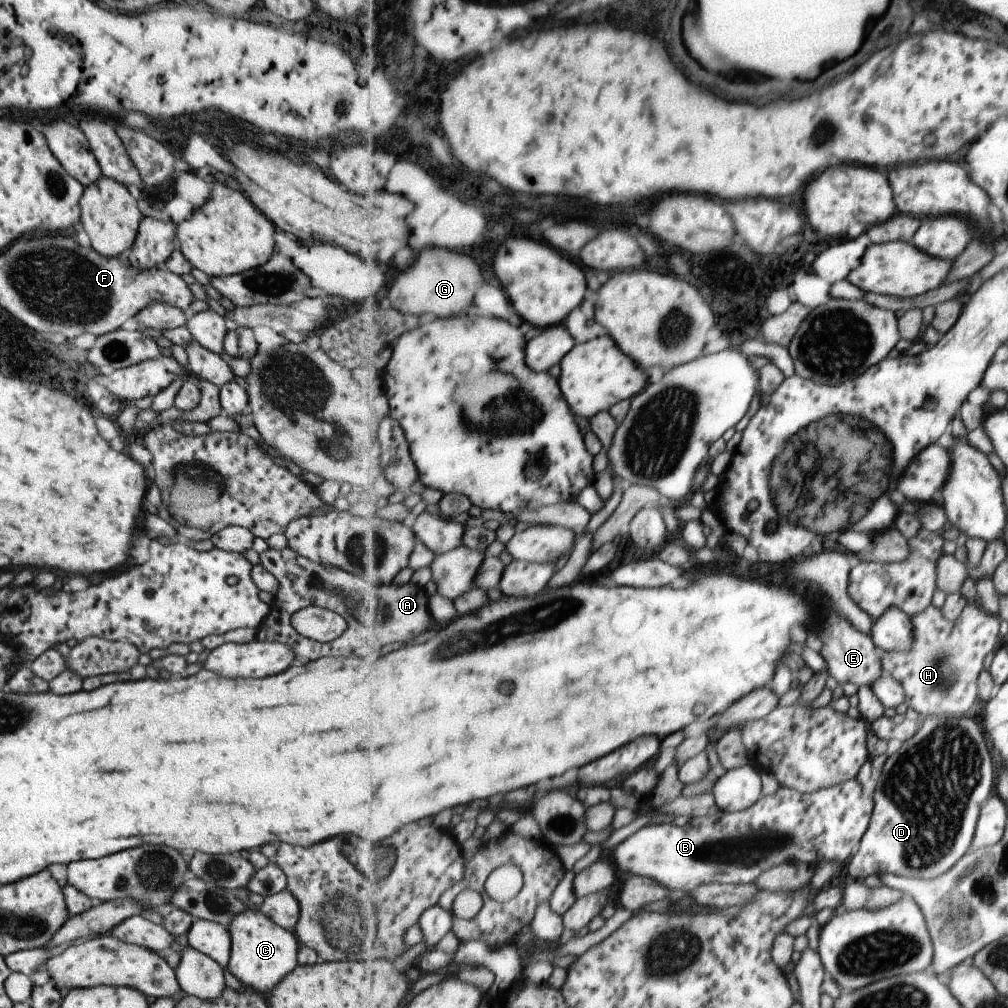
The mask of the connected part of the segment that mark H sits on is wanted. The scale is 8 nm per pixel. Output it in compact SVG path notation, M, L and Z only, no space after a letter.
M973 602L968 603L967 608L955 621L950 621L942 613L942 609L932 605L929 605L923 613L910 615L910 619L913 623L912 645L902 651L884 651L883 656L884 672L898 680L905 689L906 706L926 717L967 717L978 712L981 709L980 674L985 666L985 658L997 648L997 640L1001 638L999 614L988 613L981 604Z

